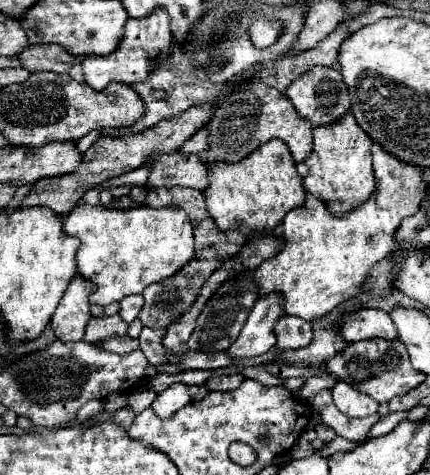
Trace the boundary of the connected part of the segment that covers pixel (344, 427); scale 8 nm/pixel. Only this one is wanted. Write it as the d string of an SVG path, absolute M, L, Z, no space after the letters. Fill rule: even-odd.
M325 404L321 408L313 406L313 412L337 432L337 436L343 436L347 440L363 440L369 432L369 428L379 420L379 414L373 414L363 420L349 420L345 414L341 414L333 404Z

